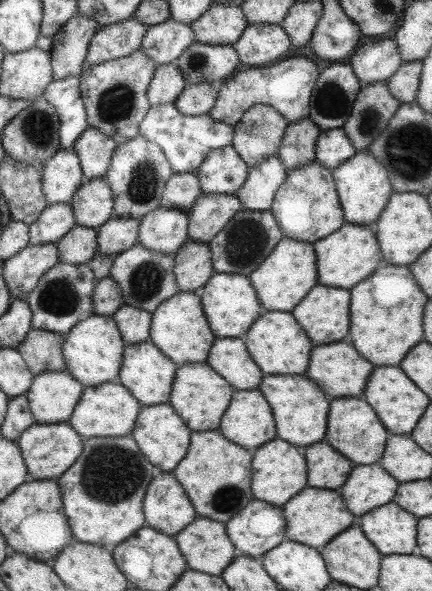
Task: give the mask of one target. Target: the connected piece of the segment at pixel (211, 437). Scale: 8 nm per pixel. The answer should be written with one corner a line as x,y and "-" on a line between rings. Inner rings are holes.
218,430
190,433
187,453
183,457
183,460
176,466
173,475
185,492
197,517
209,517
209,519
215,519
215,521
221,521
221,523
225,524
229,519
232,519
233,516
238,515
239,511
242,511
243,507
247,506
247,503
250,503
253,498
250,493
251,457
251,453
247,453
243,447
239,447
235,445
235,443
227,441
-
231,463
237,463
239,467
247,469
247,477
243,477
243,479
237,483
239,491
233,489
233,499
231,499
229,503
217,503
217,499
219,499
219,497
217,497
219,487
217,487
217,481
215,481
215,479
217,479
219,471
223,469
223,471
225,471
225,473
221,473
221,487
223,487
225,477
229,475
229,465
231,465

